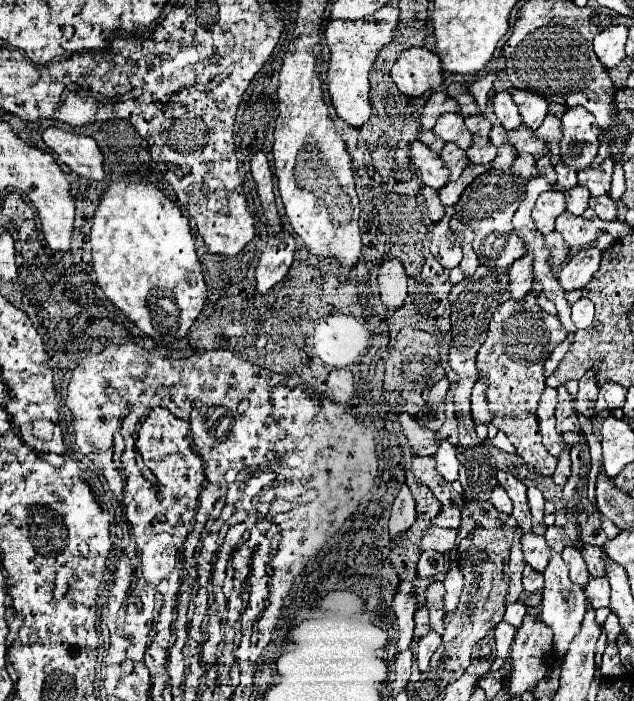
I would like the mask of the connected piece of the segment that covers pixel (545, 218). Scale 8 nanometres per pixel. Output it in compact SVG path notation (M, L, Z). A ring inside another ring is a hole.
M546 191L538 197L536 207L532 211L532 219L542 235L554 231L556 217L566 211L566 197L562 191Z

